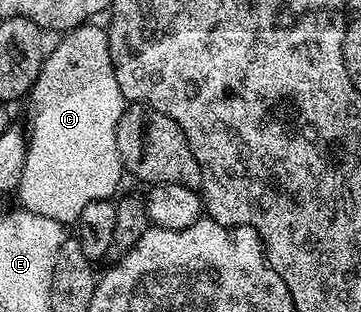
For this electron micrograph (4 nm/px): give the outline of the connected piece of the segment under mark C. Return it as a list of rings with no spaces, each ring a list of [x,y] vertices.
[[[94,22],[79,24],[65,33],[59,39],[62,41],[45,53],[39,76],[28,91],[30,128],[26,161],[16,197],[25,211],[44,214],[44,218],[56,218],[56,222],[67,226],[77,221],[80,210],[84,210],[88,202],[110,200],[122,180],[122,172],[124,176],[124,161],[118,153],[118,123],[123,112],[127,111],[128,102],[116,82],[107,29],[96,25]]]

